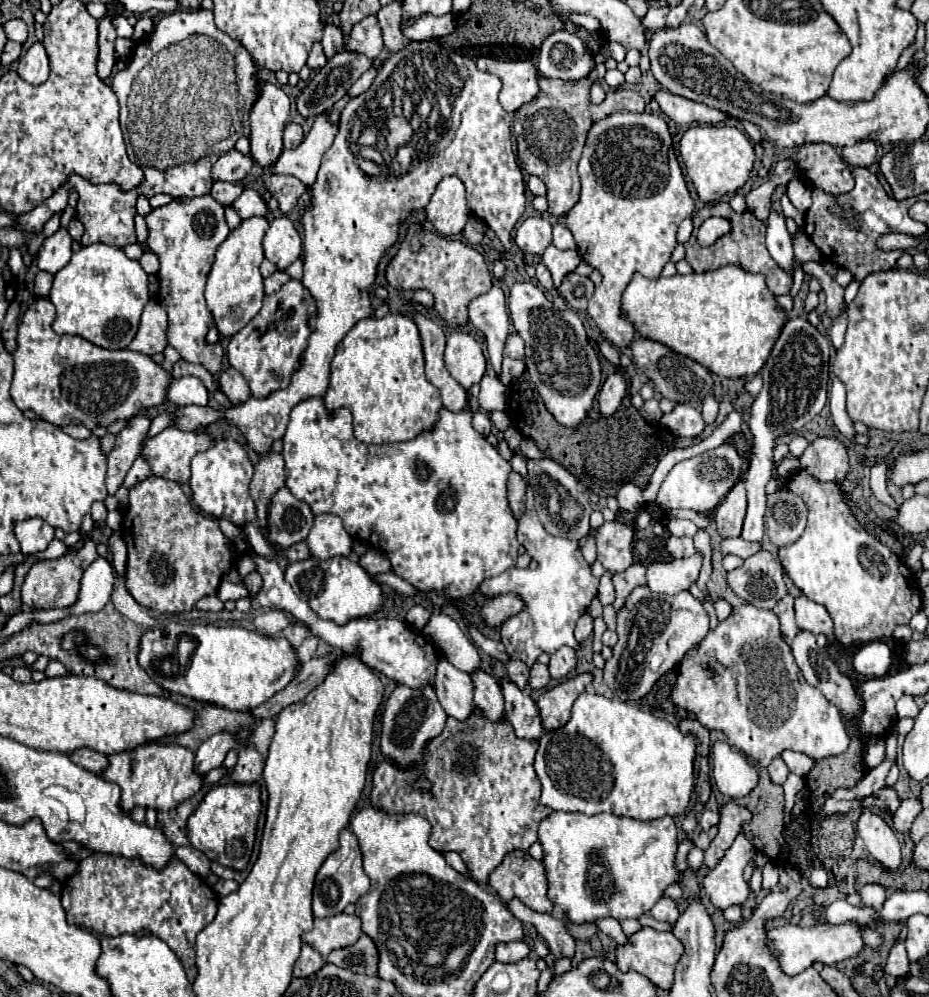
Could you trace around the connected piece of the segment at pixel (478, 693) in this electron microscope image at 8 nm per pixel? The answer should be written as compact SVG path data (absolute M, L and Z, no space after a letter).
M481 668L471 674L473 682L473 702L477 708L483 710L483 714L489 720L501 720L503 718L503 694L497 684L497 680L489 674L485 674Z

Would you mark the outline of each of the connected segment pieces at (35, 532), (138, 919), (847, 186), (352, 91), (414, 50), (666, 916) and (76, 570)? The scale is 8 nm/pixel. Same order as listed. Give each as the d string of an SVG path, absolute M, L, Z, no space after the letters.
M29 518L15 526L15 536L21 544L21 552L25 556L41 552L53 540L53 528L41 518Z
M91 854L81 860L79 872L63 882L61 902L67 922L89 928L95 934L119 936L123 932L151 932L167 942L181 960L187 980L197 976L195 968L195 936L217 914L219 898L213 888L193 874L179 858L167 870L147 870L135 858L119 858L111 854Z
M805 144L795 162L801 178L829 194L845 194L853 188L853 176L843 158L829 144Z
M373 66L371 70L367 70L349 90L347 90L347 96L349 98L355 98L355 96L359 96L359 94L363 94L363 92L367 92L369 90L369 86L371 86L371 82L373 82L373 78L377 76L377 68Z
M427 40L409 42L405 50L389 56L387 84L389 82L401 86L405 94L407 84L413 84L415 90L425 90L427 98L429 88L449 88L455 102L451 118L445 122L447 130L441 134L429 156L409 166L407 174L393 176L383 170L379 176L367 176L359 168L359 162L355 162L355 154L351 150L353 116L361 104L361 98L347 102L345 110L341 112L339 134L335 136L331 148L323 154L321 168L313 184L311 208L303 216L305 236L301 282L309 290L317 310L309 318L311 336L307 340L299 370L295 370L291 384L285 390L271 392L265 398L251 396L247 402L227 410L215 410L211 406L177 408L173 424L181 430L195 430L199 426L225 420L245 434L247 444L259 456L267 454L273 442L283 438L295 402L325 394L329 386L329 366L337 344L359 320L371 316L369 288L375 282L381 256L397 240L399 222L411 212L427 206L443 176L455 174L463 180L471 214L481 218L497 234L505 248L511 246L511 230L525 210L525 184L511 148L511 116L497 100L501 80L489 72L477 70L473 58L463 58L439 46L435 40Z
M661 896L659 902L651 908L651 916L659 922L675 922L679 918L679 910L671 898Z
M87 514L83 518L83 538L85 538L85 544L73 552L67 552L65 556L61 558L55 558L55 560L43 560L43 562L37 562L31 566L31 570L27 572L25 576L25 582L21 586L21 598L23 598L23 604L27 604L29 608L33 610L49 610L49 608L69 608L71 604L75 604L77 600L77 594L79 594L79 582L81 582L81 576L85 572L85 568L97 560L97 546L95 542L91 540L91 532L93 532L93 518Z

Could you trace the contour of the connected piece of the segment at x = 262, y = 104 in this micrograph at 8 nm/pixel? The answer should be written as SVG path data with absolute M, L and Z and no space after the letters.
M259 80L259 98L251 106L251 154L265 170L283 152L283 128L289 120L289 96L275 84Z

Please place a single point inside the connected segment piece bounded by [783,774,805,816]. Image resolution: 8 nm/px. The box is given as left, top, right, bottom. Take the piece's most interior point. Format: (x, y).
(794, 783)

